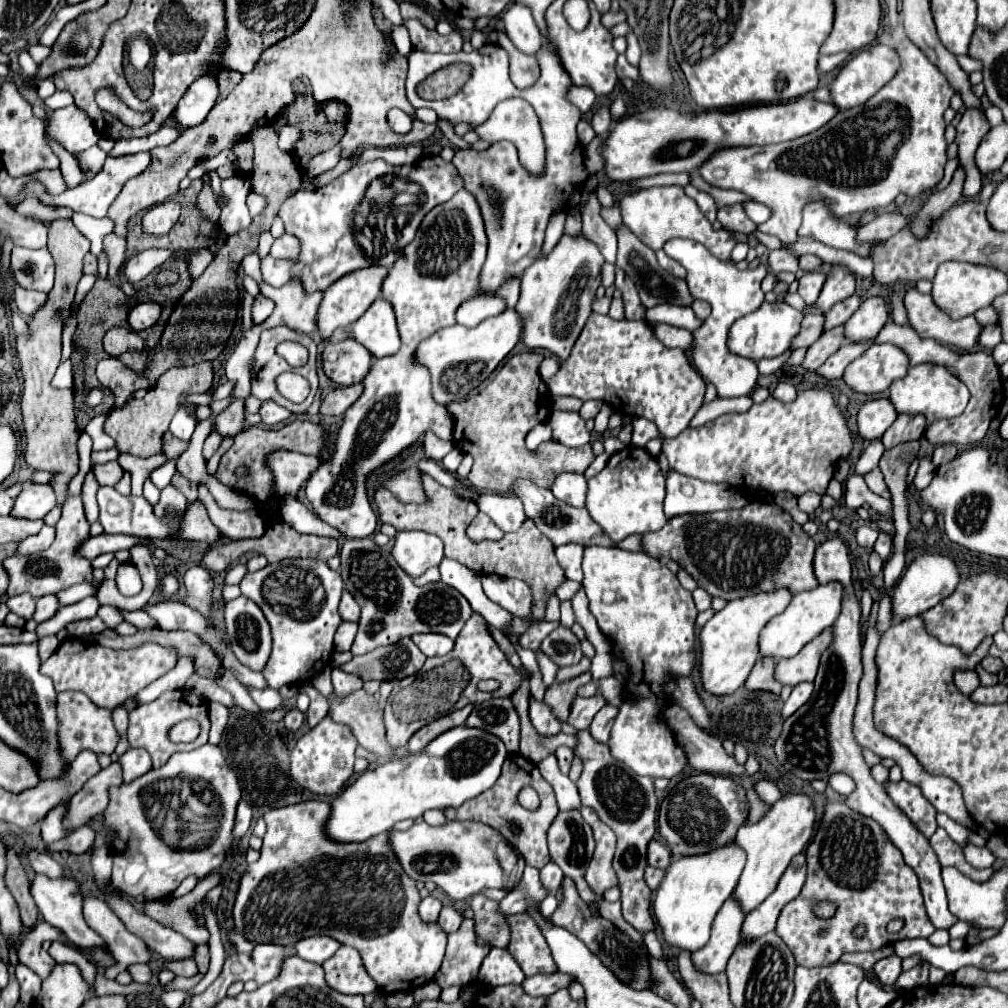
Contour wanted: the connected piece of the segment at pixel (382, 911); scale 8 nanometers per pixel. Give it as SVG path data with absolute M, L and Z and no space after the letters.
M309 799L303 803L271 809L263 815L267 833L263 837L261 857L251 863L241 879L233 907L237 931L251 943L275 943L293 947L297 941L313 935L327 935L341 945L355 947L361 953L367 973L379 985L379 991L415 991L431 981L441 967L447 935L437 923L423 923L417 907L421 903L415 881L405 875L401 863L389 849L389 831L375 835L365 843L333 843L325 835L331 803Z

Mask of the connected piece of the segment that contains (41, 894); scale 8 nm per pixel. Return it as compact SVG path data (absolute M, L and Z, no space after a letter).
M35 875L35 879L29 885L29 891L31 891L31 897L35 899L43 919L47 923L59 927L69 941L73 941L77 945L85 945L85 947L91 947L95 943L103 945L103 939L85 923L85 919L81 915L81 897L83 897L83 893L81 893L79 885L73 879L69 879L69 877L49 879L47 875Z

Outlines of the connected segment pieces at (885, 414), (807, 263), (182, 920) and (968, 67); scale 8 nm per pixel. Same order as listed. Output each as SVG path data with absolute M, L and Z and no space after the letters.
M869 399L859 407L857 427L863 439L881 437L897 419L897 411L889 399Z
M803 255L799 259L799 267L803 271L817 271L817 269L821 269L821 265L823 265L823 261L819 257L815 257L815 255Z
M215 871L207 877L203 877L191 893L187 893L183 897L177 897L171 905L163 905L159 901L149 901L145 913L149 917L157 919L159 923L163 923L167 927L173 927L175 931L183 933L189 941L195 941L197 945L201 945L201 943L207 945L209 943L207 927L197 925L197 921L189 915L189 911L195 909L195 905L201 903L201 899L207 895L207 891L213 889L215 885L219 885L221 881L223 881L223 873Z
M959 55L957 57L959 65L967 71L967 73L973 73L973 71L981 71L981 61L979 59L973 59L971 55Z

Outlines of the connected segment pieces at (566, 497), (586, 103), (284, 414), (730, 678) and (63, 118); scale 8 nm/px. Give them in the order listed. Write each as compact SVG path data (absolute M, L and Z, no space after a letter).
M561 473L553 487L553 495L561 499L567 505L573 507L585 507L585 495L587 495L587 479L579 473Z
M573 87L569 93L569 101L575 103L583 113L591 111L593 103L595 103L595 93L591 89L583 89L583 87Z
M263 401L261 409L259 409L259 415L261 415L261 421L263 421L265 425L273 427L273 425L283 423L285 419L289 419L289 415L291 415L291 413L289 413L287 409L279 407L279 405L277 405L277 403L273 403L273 401Z
M773 589L751 597L729 601L725 609L715 613L701 629L701 677L703 687L715 695L729 695L745 685L755 661L759 659L759 635L763 627L785 611L793 593L789 589Z
M69 105L53 111L53 115L49 117L47 131L71 153L89 149L99 139L93 121L77 105Z

